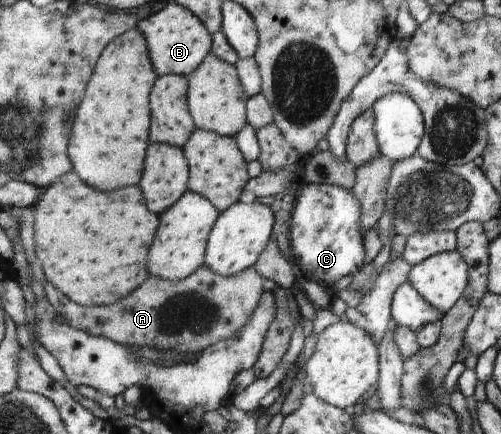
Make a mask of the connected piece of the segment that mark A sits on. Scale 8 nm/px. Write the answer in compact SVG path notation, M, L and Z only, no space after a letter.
M203 264L183 280L167 280L167 278L149 276L145 283L142 283L137 290L131 292L117 303L107 306L83 306L66 297L63 291L49 284L47 279L42 285L45 291L45 298L55 308L55 315L67 318L69 325L79 330L85 330L98 337L107 337L117 344L126 344L143 348L156 348L157 350L179 350L179 352L191 352L198 354L205 351L211 344L218 343L225 338L235 337L235 334L249 322L253 310L259 306L263 296L262 274L253 266L239 272L237 276L221 276L215 273L210 266Z

